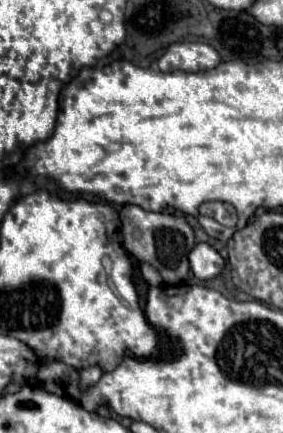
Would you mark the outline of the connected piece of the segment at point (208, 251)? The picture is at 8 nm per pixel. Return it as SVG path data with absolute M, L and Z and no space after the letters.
M197 244L189 252L189 264L191 264L191 270L193 270L195 278L199 278L199 280L213 280L223 270L225 260L209 244Z

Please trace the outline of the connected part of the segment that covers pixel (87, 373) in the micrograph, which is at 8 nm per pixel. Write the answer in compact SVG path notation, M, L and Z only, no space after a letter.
M89 366L85 370L81 370L81 384L83 386L93 386L93 382L97 382L103 374L101 366Z

